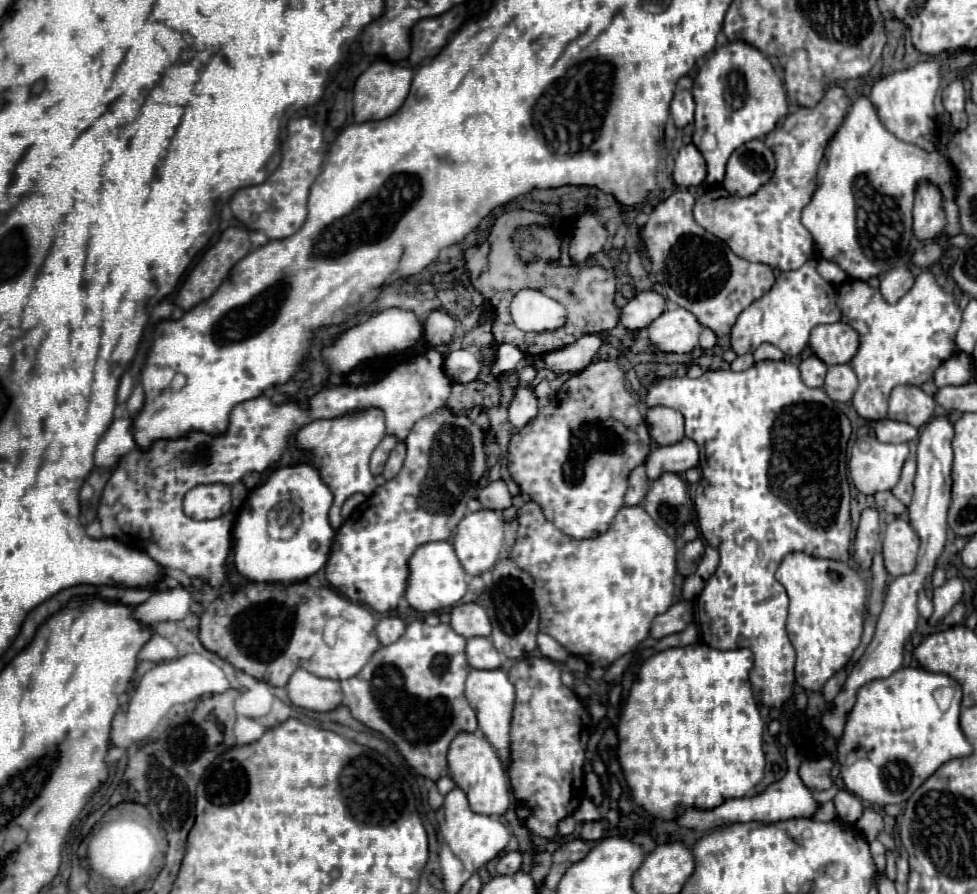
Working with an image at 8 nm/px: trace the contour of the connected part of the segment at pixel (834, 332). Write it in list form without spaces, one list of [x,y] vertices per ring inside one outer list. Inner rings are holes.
[[[845,322],[821,324],[813,328],[809,346],[827,364],[847,364],[859,350],[859,334]]]

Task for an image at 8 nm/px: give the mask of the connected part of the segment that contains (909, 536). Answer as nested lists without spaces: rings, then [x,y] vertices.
[[[895,518],[883,534],[883,560],[889,576],[897,578],[915,570],[919,536],[907,520]]]

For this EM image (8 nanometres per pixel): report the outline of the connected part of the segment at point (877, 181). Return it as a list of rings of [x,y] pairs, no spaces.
[[[859,96],[845,116],[841,130],[837,130],[825,150],[817,170],[817,190],[801,214],[801,224],[811,232],[815,240],[815,254],[835,262],[841,266],[841,270],[845,270],[849,278],[855,280],[869,280],[879,272],[899,264],[907,256],[907,246],[913,236],[911,210],[915,184],[919,180],[928,180],[938,185],[940,190],[946,190],[945,196],[949,198],[955,196],[955,172],[949,160],[941,152],[925,152],[889,134],[885,126],[881,126],[869,98]]]

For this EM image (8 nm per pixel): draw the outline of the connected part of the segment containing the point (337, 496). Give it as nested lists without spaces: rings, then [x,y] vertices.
[[[377,408],[369,410],[357,410],[351,414],[341,416],[339,420],[315,420],[305,424],[297,436],[295,436],[295,446],[303,452],[309,452],[311,464],[317,466],[321,464],[321,480],[333,490],[333,506],[329,512],[331,526],[337,530],[341,526],[341,506],[351,494],[365,494],[371,496],[373,490],[377,488],[373,474],[369,472],[369,456],[375,450],[375,446],[383,440],[385,436],[385,418],[383,412]]]

